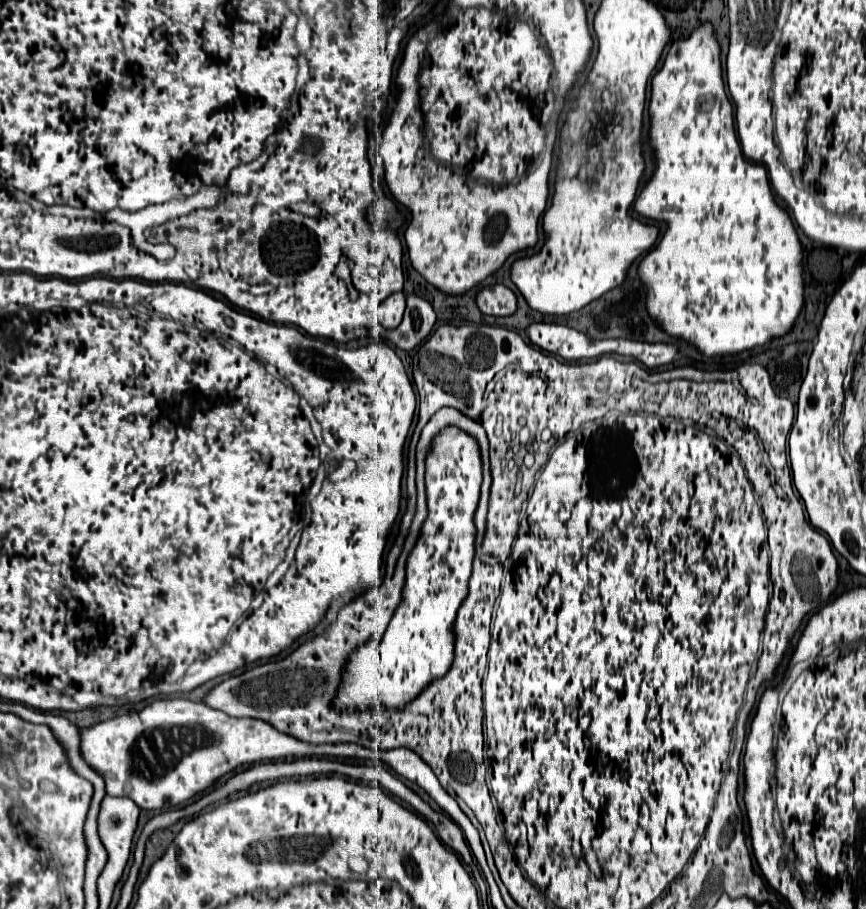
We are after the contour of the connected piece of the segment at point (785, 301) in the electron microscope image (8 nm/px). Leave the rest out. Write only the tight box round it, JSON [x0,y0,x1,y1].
[635,24,801,356]

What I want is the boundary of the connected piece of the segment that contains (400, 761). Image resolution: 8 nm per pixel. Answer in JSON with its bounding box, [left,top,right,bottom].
[379,748,483,848]

